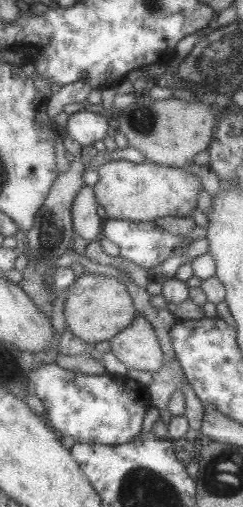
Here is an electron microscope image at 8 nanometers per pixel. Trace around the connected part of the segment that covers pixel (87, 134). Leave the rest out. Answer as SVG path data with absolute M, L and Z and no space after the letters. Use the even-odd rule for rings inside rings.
M79 110L68 117L66 133L73 141L82 146L92 145L105 139L109 129L107 116L97 112Z

